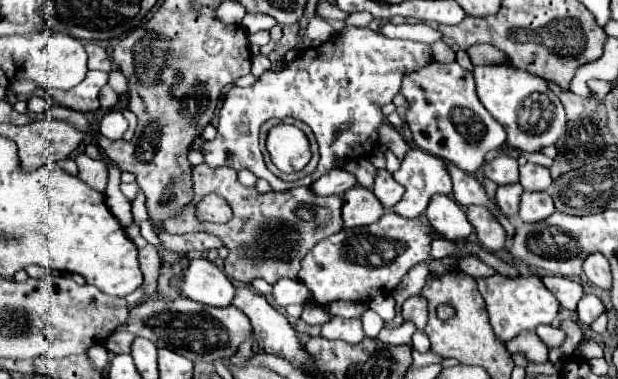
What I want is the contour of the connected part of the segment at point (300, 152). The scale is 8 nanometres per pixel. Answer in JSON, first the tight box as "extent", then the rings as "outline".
{"extent":[267,124,311,172],"outline":[[[277,124],[269,130],[267,152],[281,172],[299,172],[307,166],[311,152],[305,132],[291,124]]]}

